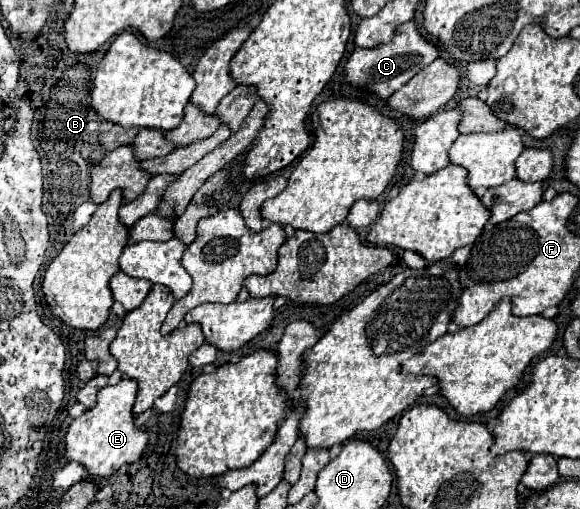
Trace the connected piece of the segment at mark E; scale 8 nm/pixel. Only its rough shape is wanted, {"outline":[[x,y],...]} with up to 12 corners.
{"outline":[[123,378],[67,428],[67,458],[91,476],[137,462],[137,382]]}

